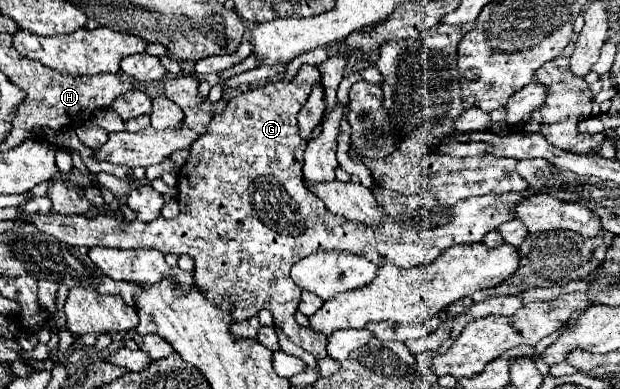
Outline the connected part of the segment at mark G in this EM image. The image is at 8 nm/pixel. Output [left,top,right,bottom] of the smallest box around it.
[17,65,541,359]

